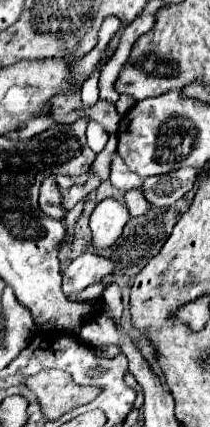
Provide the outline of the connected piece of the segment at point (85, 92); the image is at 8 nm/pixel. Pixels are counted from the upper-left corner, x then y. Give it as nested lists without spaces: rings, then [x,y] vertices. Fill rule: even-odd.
[[[95,69],[92,75],[89,77],[88,80],[82,86],[81,98],[82,98],[82,105],[84,107],[91,106],[96,103],[99,99],[99,88],[98,82],[100,77],[100,69]]]

